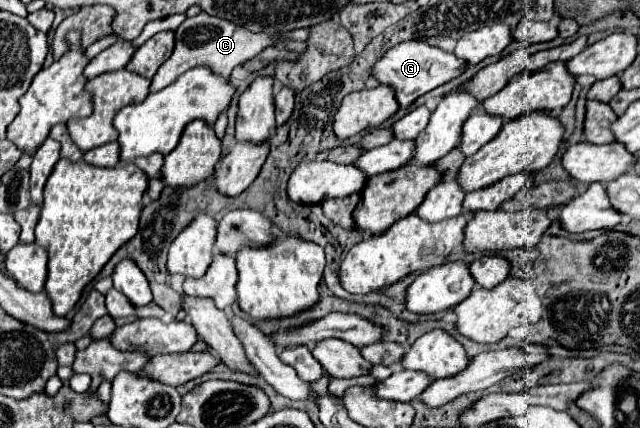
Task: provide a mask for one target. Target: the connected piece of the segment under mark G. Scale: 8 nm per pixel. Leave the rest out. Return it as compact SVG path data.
M411 40L411 42L401 42L397 46L393 46L373 68L373 76L381 82L381 84L389 84L395 88L395 96L399 100L401 108L409 108L419 96L423 96L425 92L461 76L465 72L467 64L463 60L459 60L455 54L443 52L437 46L429 46L421 40Z

